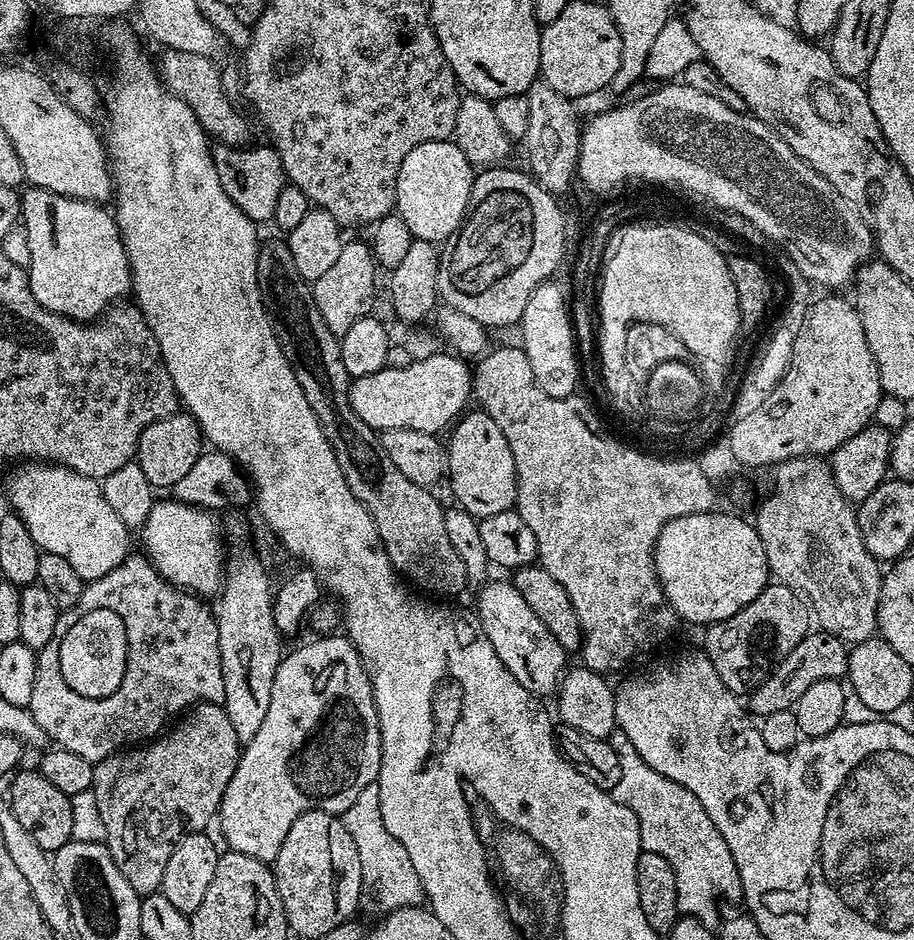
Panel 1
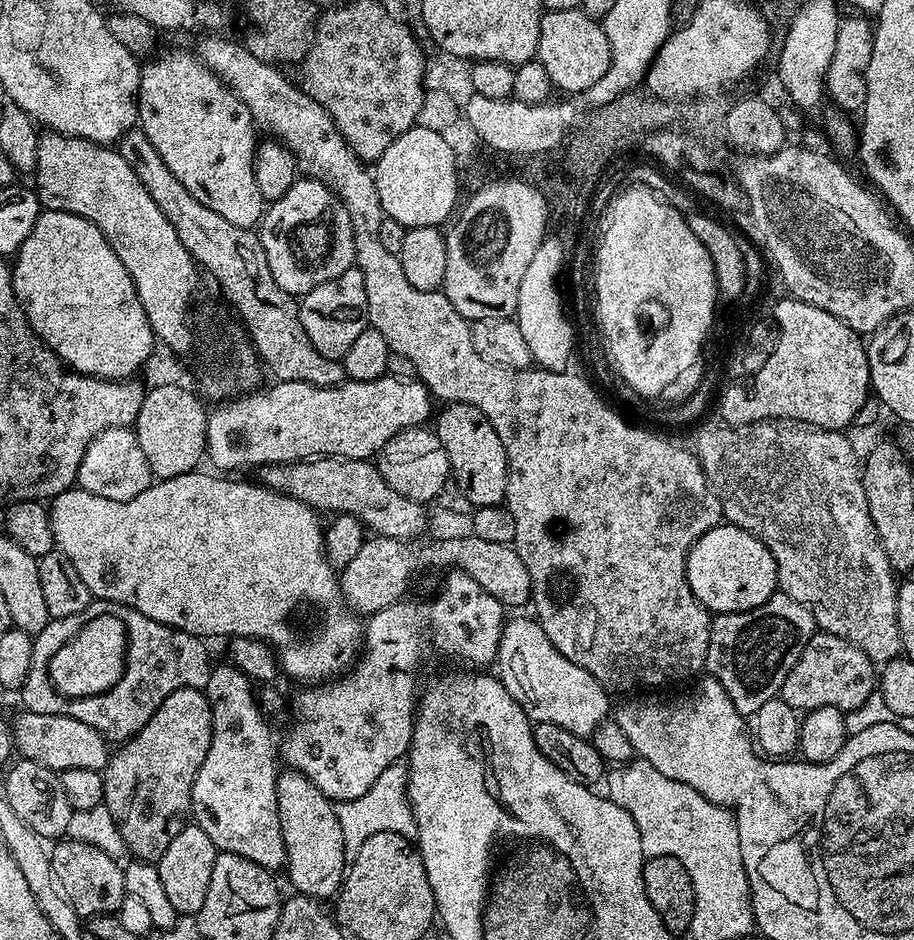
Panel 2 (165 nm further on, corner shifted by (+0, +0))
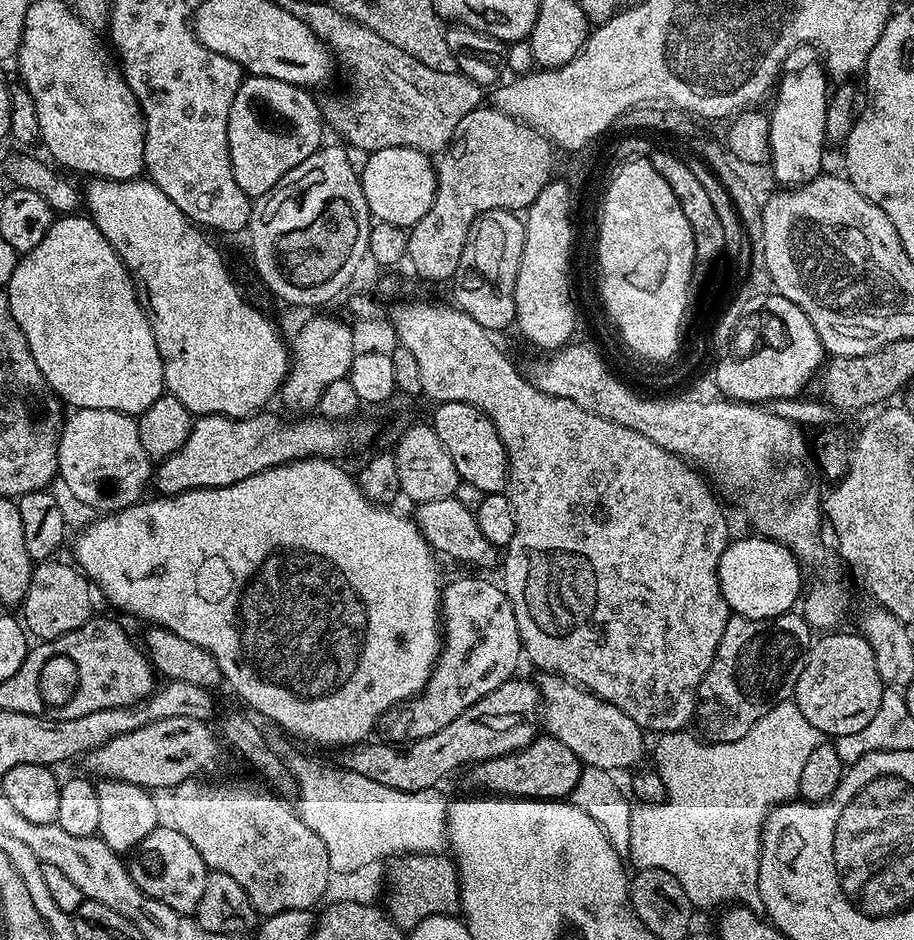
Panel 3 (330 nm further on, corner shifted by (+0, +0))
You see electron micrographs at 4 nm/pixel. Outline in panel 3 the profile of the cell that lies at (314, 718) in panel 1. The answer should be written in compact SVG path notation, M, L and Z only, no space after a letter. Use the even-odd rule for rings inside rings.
M468 576L465 580L456 580L453 584L445 583L442 588L440 602L442 613L442 647L436 666L432 669L428 684L418 695L404 701L384 713L382 717L382 732L389 741L407 742L426 738L430 734L438 734L442 726L450 726L462 710L470 710L474 702L486 698L490 690L498 690L502 682L513 679L517 675L516 667L522 661L522 645L518 622L514 618L514 606L510 606L508 596L499 583L491 584L488 580L475 580Z

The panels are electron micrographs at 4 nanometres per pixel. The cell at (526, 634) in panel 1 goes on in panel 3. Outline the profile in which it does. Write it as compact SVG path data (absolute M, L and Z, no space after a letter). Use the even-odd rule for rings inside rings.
M544 674L539 678L543 727L556 736L558 742L570 746L581 765L600 767L610 773L615 773L616 768L632 770L639 765L636 763L646 756L645 733L629 716L622 714L618 706L598 698L593 692L562 676Z

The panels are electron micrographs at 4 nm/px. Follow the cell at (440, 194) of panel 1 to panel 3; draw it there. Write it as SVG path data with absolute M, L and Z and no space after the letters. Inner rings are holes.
M387 148L367 153L368 160L359 169L360 185L368 203L368 210L376 220L390 222L394 226L411 230L430 210L436 197L437 169L430 161L429 153L413 148Z

